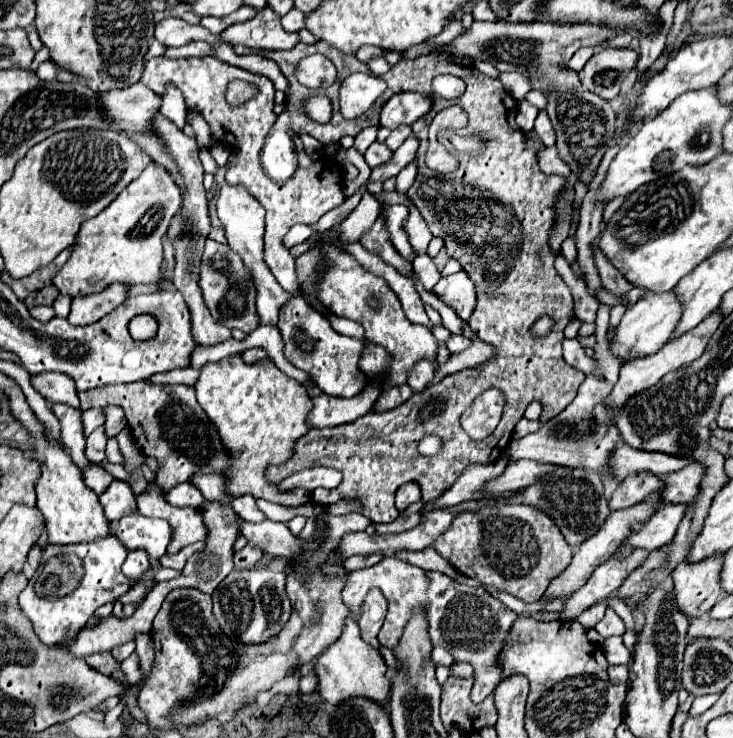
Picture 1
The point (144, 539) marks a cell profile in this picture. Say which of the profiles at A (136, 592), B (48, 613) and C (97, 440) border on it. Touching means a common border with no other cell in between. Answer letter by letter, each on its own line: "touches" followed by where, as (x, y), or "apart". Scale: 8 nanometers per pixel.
A: apart
B: touches (119, 542)
C: apart

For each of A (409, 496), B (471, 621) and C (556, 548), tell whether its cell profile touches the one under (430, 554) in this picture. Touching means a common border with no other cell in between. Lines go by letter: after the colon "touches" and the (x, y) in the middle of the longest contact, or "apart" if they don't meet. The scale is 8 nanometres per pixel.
A: apart
B: touches (436, 571)
C: touches (454, 567)

